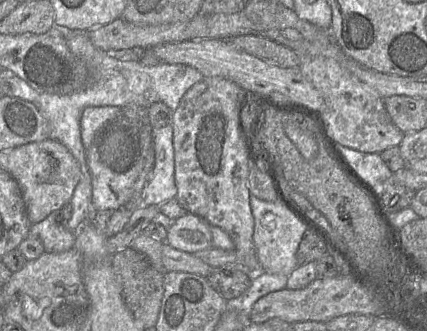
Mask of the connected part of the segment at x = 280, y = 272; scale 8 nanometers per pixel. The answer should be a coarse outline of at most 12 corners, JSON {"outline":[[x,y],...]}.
{"outline":[[250,194],[260,271],[228,301],[250,314],[287,286],[306,226],[276,196]]}

